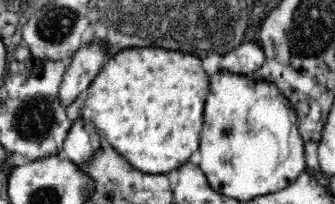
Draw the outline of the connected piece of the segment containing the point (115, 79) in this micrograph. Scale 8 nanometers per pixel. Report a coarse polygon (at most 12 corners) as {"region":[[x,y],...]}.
{"region":[[135,47],[86,89],[99,135],[164,174],[197,151],[207,73]]}

